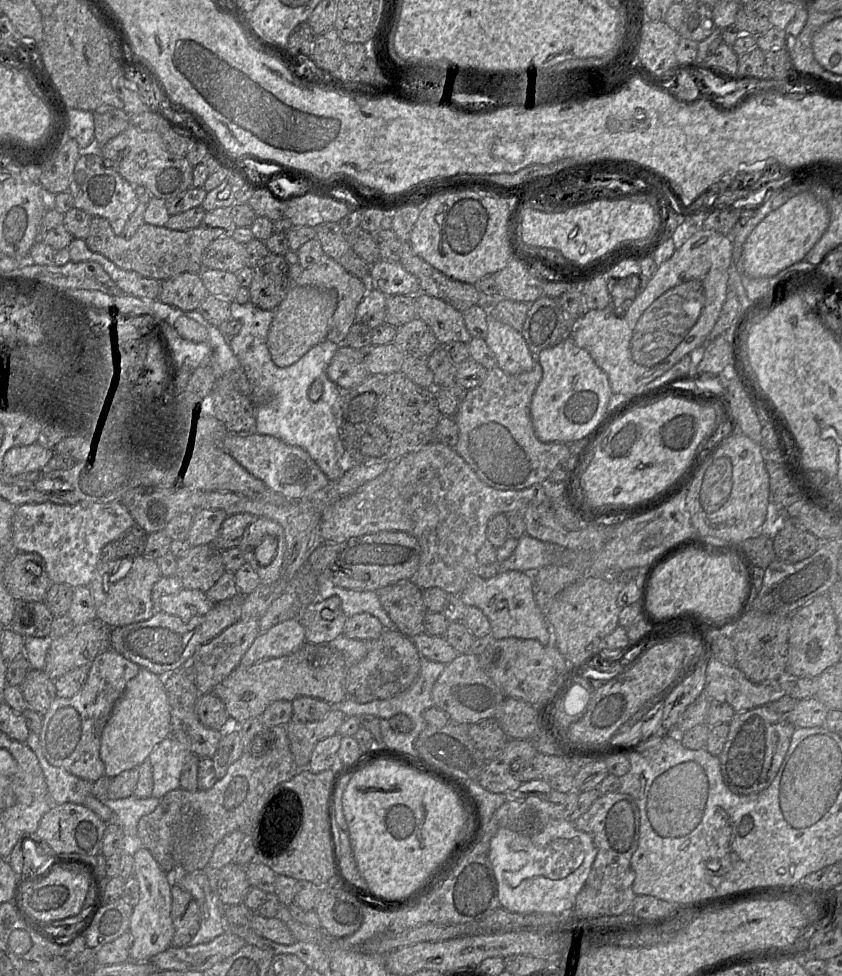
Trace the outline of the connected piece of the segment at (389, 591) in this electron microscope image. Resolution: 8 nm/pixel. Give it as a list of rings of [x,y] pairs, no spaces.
[[[411,580],[399,581],[376,592],[381,605],[399,632],[409,638],[425,632],[423,618],[427,609],[422,590]]]

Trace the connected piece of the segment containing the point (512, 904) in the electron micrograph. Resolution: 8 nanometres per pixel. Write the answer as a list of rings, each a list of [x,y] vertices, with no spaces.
[[[551,819],[536,835],[500,828],[491,839],[489,848],[489,860],[497,880],[500,906],[516,913],[571,913],[596,855],[597,848],[592,837],[578,830],[569,819]]]

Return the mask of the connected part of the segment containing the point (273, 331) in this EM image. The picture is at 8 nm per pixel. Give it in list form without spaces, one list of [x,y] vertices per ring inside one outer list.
[[[294,284],[275,309],[267,335],[267,348],[274,364],[287,367],[297,362],[310,348],[326,339],[337,306],[335,289]]]

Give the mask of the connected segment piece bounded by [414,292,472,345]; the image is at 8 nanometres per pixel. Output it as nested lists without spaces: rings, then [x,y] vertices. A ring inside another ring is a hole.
[[[426,293],[416,297],[416,315],[433,331],[440,345],[452,342],[468,343],[472,336],[467,330],[462,312],[442,299]]]

